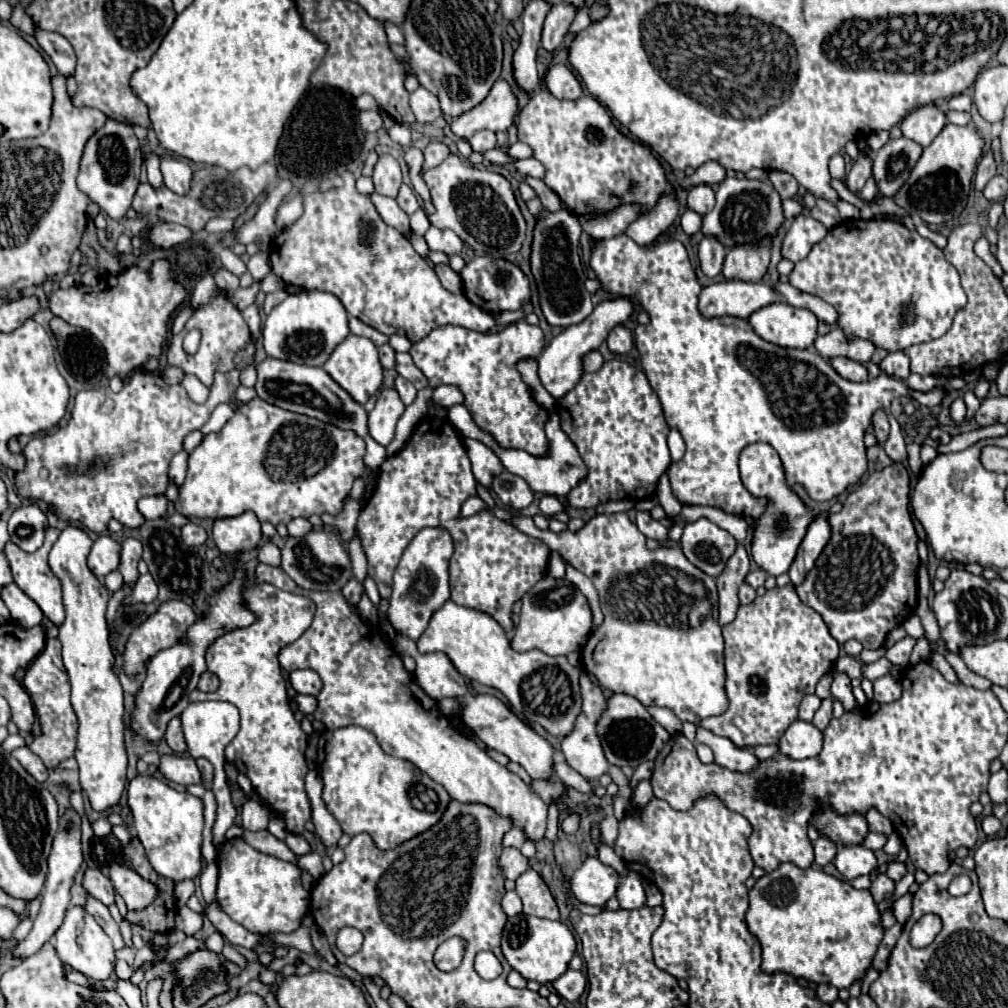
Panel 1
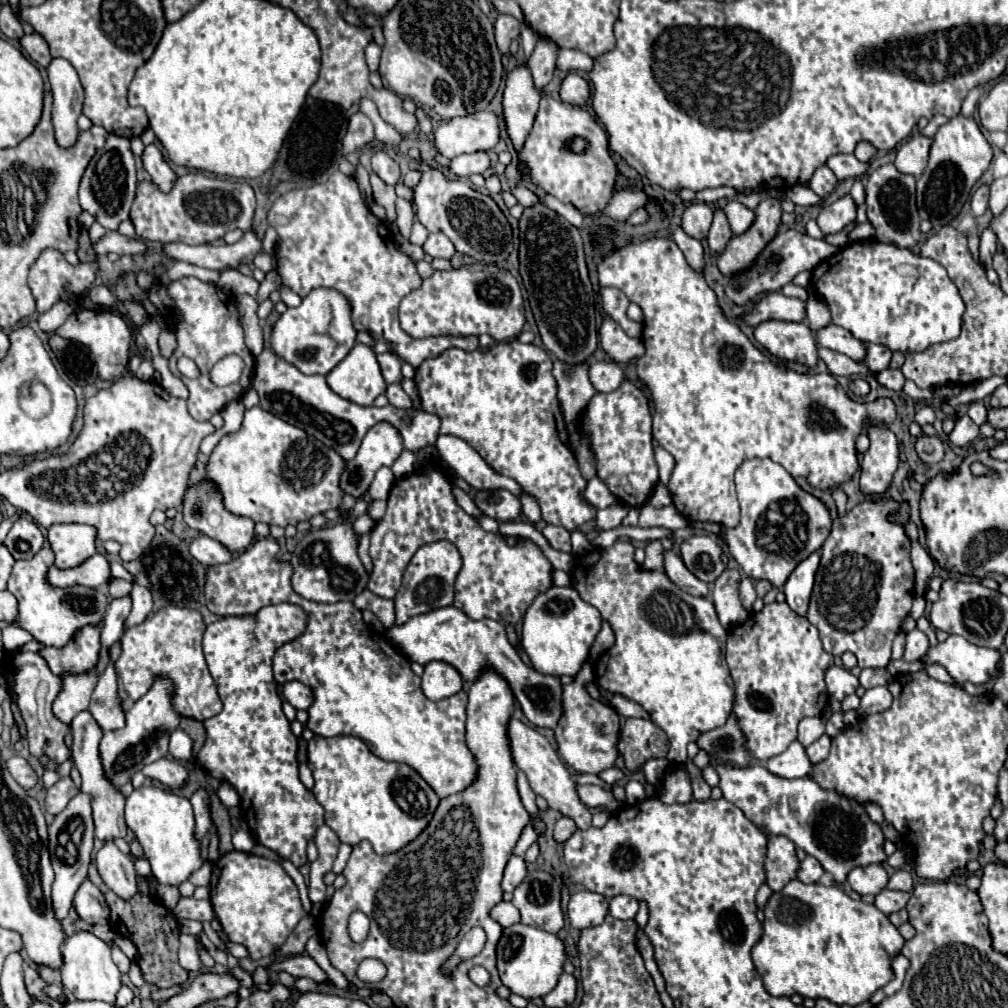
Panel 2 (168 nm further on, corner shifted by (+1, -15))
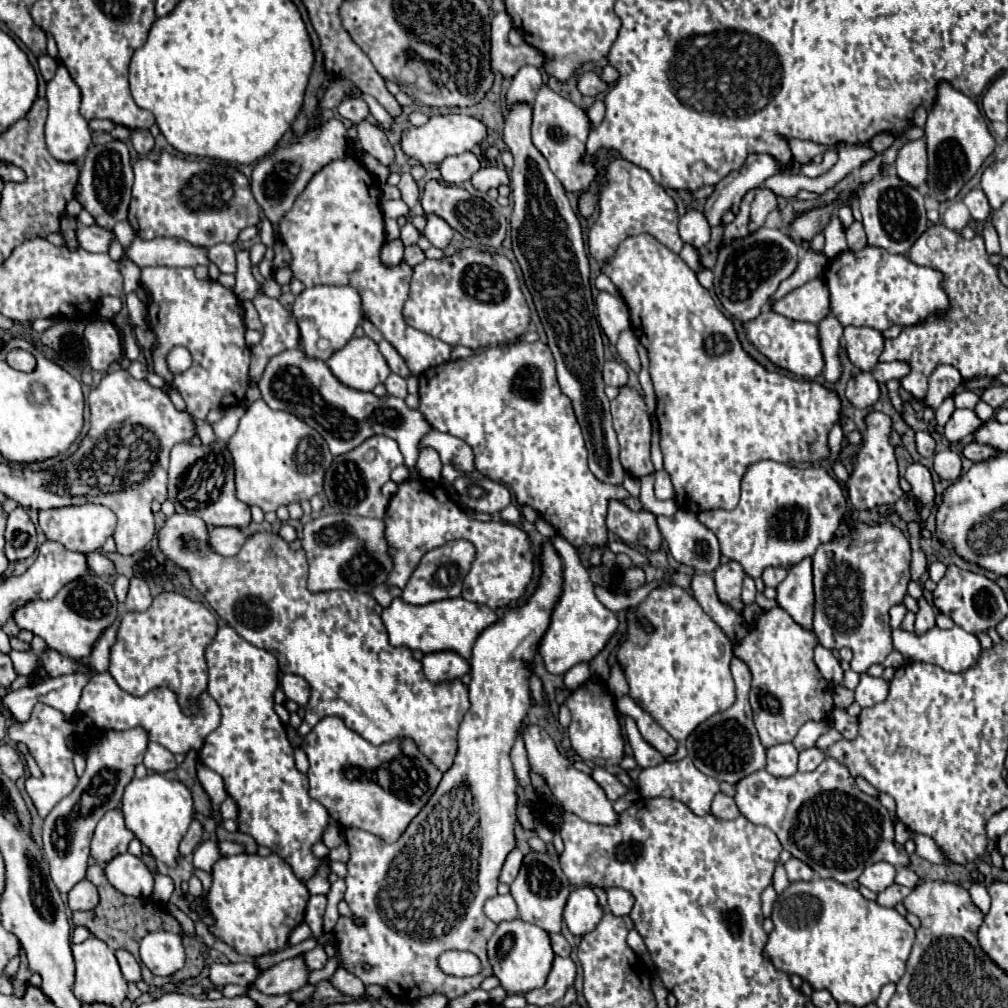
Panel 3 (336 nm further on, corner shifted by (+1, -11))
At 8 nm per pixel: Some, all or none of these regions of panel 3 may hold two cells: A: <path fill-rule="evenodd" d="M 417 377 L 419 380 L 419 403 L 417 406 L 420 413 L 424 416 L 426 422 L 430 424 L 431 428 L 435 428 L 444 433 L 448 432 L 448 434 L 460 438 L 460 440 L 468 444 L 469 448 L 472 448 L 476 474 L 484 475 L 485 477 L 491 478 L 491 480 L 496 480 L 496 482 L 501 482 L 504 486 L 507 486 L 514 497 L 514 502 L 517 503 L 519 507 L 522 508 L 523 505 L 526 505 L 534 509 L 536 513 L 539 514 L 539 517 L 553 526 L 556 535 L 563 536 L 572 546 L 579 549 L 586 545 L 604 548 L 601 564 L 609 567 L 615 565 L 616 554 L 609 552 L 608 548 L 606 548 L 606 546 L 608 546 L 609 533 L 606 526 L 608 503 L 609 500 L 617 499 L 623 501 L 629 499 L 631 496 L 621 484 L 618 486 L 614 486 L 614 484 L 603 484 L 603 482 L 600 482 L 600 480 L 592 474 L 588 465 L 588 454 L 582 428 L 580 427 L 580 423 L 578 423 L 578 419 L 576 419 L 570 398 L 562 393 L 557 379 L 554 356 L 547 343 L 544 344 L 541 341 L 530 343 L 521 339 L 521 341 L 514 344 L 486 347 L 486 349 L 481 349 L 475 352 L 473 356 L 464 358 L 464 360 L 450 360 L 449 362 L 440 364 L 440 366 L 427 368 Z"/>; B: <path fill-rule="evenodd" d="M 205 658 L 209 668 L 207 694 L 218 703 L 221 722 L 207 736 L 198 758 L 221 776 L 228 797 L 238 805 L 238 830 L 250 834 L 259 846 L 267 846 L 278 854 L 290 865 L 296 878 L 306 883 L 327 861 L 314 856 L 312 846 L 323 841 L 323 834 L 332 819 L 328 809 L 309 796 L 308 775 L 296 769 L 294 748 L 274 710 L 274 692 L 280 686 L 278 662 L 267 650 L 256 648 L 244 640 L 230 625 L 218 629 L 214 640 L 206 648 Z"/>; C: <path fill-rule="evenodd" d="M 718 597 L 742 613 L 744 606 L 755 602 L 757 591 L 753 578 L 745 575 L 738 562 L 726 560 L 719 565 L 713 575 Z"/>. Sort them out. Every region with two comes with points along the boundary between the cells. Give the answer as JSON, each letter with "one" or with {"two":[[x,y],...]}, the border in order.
{"A":"one","B":"one","C":{"two":[[745,575],[740,589],[740,598],[745,604]]}}

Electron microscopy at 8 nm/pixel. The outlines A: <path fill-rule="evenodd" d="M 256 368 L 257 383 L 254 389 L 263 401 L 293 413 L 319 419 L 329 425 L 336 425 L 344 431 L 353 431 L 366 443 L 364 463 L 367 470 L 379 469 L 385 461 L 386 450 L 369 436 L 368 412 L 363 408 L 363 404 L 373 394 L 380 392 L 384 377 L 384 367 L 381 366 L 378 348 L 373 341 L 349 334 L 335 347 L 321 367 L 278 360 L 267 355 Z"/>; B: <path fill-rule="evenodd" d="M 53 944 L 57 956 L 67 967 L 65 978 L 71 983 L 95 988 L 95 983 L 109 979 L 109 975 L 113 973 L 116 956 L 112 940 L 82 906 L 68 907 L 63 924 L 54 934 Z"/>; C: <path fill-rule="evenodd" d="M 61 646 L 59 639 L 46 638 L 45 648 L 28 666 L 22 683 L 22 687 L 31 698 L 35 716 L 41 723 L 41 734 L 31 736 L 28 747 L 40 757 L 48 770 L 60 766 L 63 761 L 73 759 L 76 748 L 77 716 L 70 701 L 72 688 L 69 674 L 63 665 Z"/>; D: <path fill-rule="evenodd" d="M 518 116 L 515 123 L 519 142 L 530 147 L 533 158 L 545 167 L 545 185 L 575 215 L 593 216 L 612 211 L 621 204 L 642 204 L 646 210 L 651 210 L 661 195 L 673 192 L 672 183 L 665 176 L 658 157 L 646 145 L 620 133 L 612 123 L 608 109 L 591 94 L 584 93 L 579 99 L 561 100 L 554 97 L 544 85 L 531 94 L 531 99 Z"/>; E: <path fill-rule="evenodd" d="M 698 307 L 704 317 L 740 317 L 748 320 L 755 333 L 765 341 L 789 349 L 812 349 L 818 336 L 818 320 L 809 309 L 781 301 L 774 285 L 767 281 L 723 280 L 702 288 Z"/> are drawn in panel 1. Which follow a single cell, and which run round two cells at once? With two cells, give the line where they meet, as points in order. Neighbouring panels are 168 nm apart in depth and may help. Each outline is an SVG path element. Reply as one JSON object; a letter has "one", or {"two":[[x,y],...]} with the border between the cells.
{"A":{"two":[[322,365],[355,400],[362,404]]},"B":{"two":[[67,968],[78,970],[95,982]]},"C":"one","D":"one","E":{"two":[[780,301],[771,302],[757,308],[748,317],[748,320]]}}

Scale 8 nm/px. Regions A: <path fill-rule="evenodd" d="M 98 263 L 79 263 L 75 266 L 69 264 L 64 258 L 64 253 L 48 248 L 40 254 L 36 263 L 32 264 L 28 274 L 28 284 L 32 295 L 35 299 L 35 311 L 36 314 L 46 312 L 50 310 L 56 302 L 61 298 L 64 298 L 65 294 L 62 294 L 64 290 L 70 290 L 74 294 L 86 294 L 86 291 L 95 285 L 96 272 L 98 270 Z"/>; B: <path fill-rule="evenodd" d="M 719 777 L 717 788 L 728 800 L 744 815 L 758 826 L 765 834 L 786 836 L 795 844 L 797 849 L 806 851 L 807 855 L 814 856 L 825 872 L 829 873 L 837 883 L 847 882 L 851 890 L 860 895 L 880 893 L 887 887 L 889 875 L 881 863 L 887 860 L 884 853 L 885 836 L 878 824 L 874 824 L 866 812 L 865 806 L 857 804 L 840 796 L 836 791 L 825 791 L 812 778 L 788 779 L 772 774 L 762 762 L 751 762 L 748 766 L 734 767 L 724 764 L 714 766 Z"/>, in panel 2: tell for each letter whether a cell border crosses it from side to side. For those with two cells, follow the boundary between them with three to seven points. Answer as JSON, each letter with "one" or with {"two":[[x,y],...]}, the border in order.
{"A":"one","B":{"two":[[880,863],[870,863],[854,867],[845,877],[845,881]]}}

